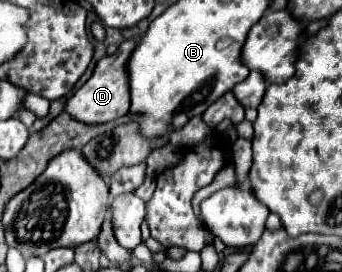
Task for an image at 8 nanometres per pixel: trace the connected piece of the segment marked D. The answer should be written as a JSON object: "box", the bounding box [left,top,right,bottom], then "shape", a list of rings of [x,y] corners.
{"box":[66,39,138,125],"shape":[[[128,39],[118,47],[114,55],[102,57],[94,67],[92,77],[68,99],[66,113],[70,113],[74,119],[88,123],[88,125],[108,123],[108,121],[114,121],[126,115],[130,111],[130,85],[128,85],[128,67],[126,65],[136,45],[138,45],[138,39]]]}

